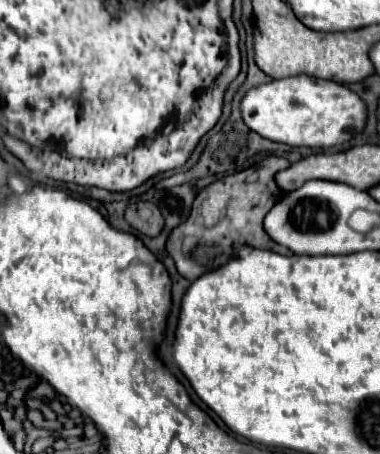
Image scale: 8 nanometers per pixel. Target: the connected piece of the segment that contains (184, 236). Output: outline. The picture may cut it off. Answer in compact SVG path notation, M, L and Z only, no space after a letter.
M266 156L260 164L256 164L256 168L246 168L244 172L218 178L216 182L198 190L190 216L180 226L176 226L166 240L166 250L172 256L180 276L194 280L196 276L226 264L232 256L234 238L242 238L254 248L292 254L288 248L276 244L262 226L266 212L282 198L282 190L274 184L274 174L288 166L290 162L280 156Z

